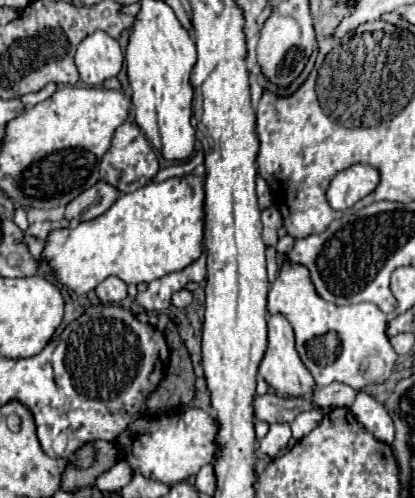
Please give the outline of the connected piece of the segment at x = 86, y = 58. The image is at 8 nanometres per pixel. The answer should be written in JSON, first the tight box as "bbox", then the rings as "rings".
{"bbox":[76,30,124,86],"rings":[[[102,30],[86,36],[76,50],[76,66],[86,86],[102,86],[106,78],[120,72],[124,62],[120,44]]]}

